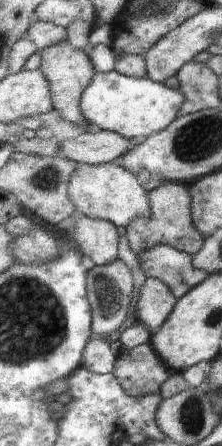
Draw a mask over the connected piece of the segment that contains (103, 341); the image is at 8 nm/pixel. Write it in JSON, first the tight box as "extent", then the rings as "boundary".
{"extent":[82,334,116,374],"boundary":[[[93,334],[86,344],[82,366],[98,374],[110,373],[116,362],[115,345],[110,337]]]}

